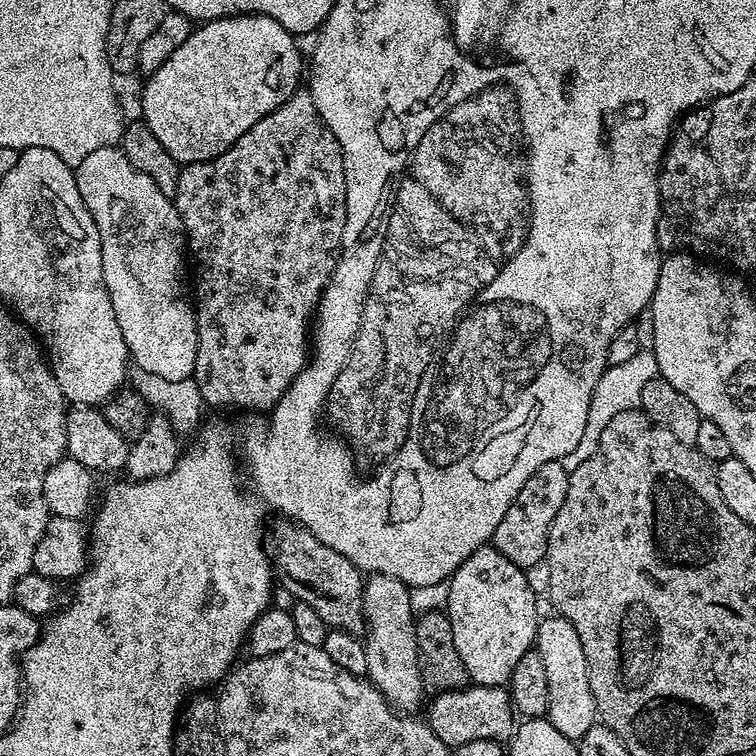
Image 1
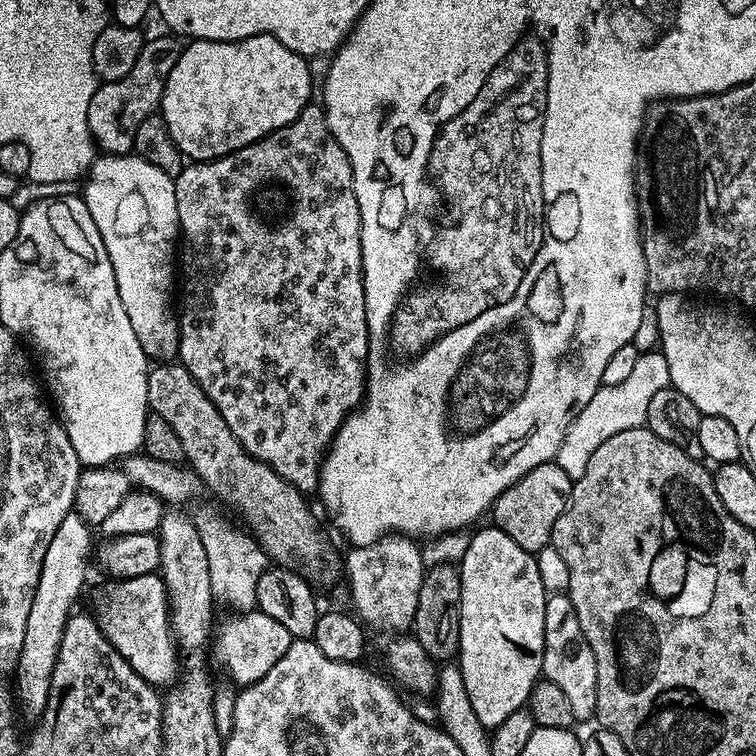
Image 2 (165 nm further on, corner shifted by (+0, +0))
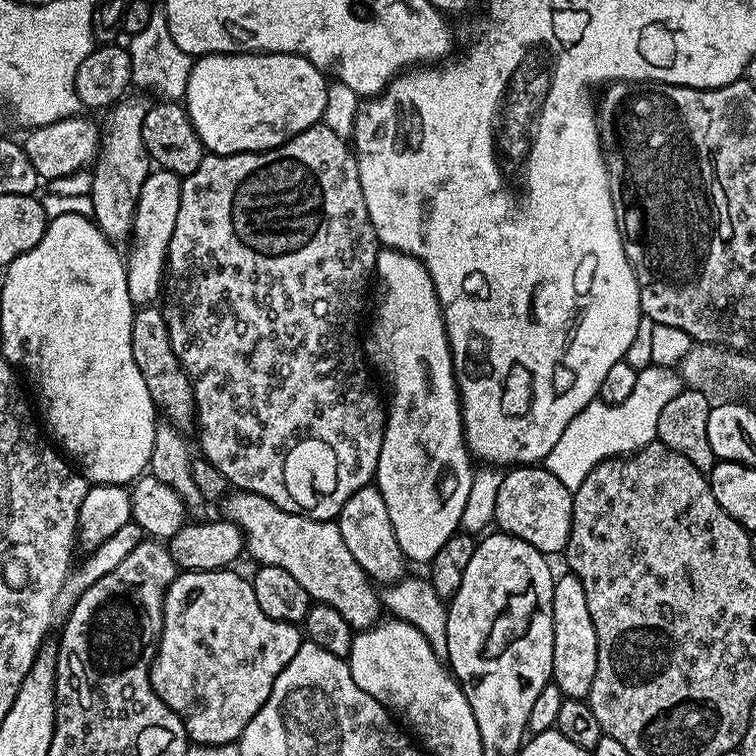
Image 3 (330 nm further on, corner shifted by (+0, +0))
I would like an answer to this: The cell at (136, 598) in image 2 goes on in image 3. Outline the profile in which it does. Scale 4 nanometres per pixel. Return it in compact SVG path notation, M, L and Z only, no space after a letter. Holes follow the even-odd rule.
M235 570L181 571L164 592L164 621L160 645L150 670L150 682L178 714L192 744L231 744L239 741L250 718L262 710L274 678L286 670L286 662L298 654L302 632L295 624L270 618L254 598L251 579L239 576Z

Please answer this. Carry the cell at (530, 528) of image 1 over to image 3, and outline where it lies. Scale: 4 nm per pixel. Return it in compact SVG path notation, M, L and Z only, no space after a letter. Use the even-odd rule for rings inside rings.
M512 466L504 472L498 502L494 506L495 527L508 536L530 542L534 550L545 554L563 553L572 529L573 489L562 486L543 466Z

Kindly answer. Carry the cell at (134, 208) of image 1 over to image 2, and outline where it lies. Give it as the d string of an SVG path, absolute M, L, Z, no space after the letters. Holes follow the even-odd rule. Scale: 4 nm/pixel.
M100 154L93 160L92 167L88 169L83 184L82 199L86 202L86 210L90 210L90 218L94 218L94 226L98 226L98 234L102 234L106 254L110 254L110 266L114 266L114 282L118 282L118 298L122 298L122 306L126 309L126 315L130 318L130 326L134 326L134 334L138 334L138 342L147 356L159 358L164 362L171 361L180 351L180 317L174 307L174 300L172 304L172 283L175 280L177 283L178 280L178 241L181 239L180 223L178 222L178 202L174 198L176 181L170 174L166 174L166 170L158 170L158 166L146 162L141 156L135 154L126 156Z

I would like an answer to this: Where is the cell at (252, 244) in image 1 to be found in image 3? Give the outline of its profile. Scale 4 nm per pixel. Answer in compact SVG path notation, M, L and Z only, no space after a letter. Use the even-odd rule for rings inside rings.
M321 122L321 123L318 123L318 124L315 124L315 125L314 125L314 126L310 126L310 130L302 130L302 134L298 134L298 135L297 135L297 136L295 136L295 137L294 137L294 138L290 138L290 139L289 139L289 140L287 140L287 142L286 142L286 143L285 143L285 144L283 144L283 145L282 145L282 146L278 146L278 147L277 147L277 148L271 148L271 149L270 149L270 150L266 150L266 151L265 151L265 152L243 152L243 153L242 153L242 154L230 154L230 155L229 155L229 156L213 156L213 155L211 155L211 154L206 154L206 155L205 155L205 156L204 156L204 157L203 157L203 158L202 158L202 162L201 162L201 163L200 163L200 165L199 165L199 166L198 166L198 170L194 170L194 174L190 174L190 175L189 175L189 176L185 176L185 177L183 177L183 179L181 179L181 181L180 181L180 201L179 201L179 202L178 202L178 222L174 222L174 234L173 234L173 235L172 235L172 237L171 237L171 238L170 238L170 246L169 246L169 247L168 247L168 262L167 262L167 265L166 265L166 287L165 287L165 288L164 288L164 289L163 289L163 292L162 292L162 311L163 311L163 313L164 313L164 317L165 317L165 318L166 318L166 326L167 326L167 327L168 327L168 329L169 329L169 330L170 330L170 342L171 342L171 343L172 343L172 345L173 345L173 346L174 346L174 354L175 354L175 355L176 355L176 356L177 356L177 358L178 358L178 359L180 359L180 365L181 365L181 366L182 366L182 367L183 367L183 368L184 368L184 369L185 369L185 370L186 370L186 374L187 374L187 375L188 375L188 377L189 377L189 378L190 378L190 382L191 382L191 383L192 383L192 389L193 389L193 390L194 390L194 402L195 402L195 403L196 403L196 424L197 424L197 425L198 425L198 429L199 429L199 428L200 428L200 448L199 448L199 444L198 444L198 452L199 452L199 455L200 455L200 456L201 456L201 457L203 457L203 459L206 459L206 460L208 460L208 461L209 461L209 462L210 462L210 463L212 463L212 465L214 465L214 466L215 466L215 468L217 468L217 470L218 470L218 471L219 471L219 472L221 472L221 473L222 473L222 475L224 475L224 477L225 477L225 478L227 478L227 479L228 479L228 482L229 482L229 485L231 485L231 487L232 487L232 488L233 488L233 489L236 489L236 490L239 490L239 491L241 491L241 492L253 492L253 493L254 493L254 494L262 494L262 498L266 498L266 499L267 499L267 500L269 500L269 501L270 501L270 502L274 502L274 506L278 506L278 507L279 507L279 508L281 508L281 509L282 509L282 510L286 510L286 511L287 511L287 512L289 512L289 513L290 513L290 514L298 514L298 515L299 515L299 516L309 516L309 517L310 517L310 518L314 518L314 519L315 519L315 520L336 520L336 519L337 519L337 517L339 517L339 515L340 515L340 511L341 511L341 510L342 510L342 506L346 506L346 502L347 502L347 501L348 501L348 499L349 499L349 498L350 498L350 494L354 494L354 493L355 493L355 492L357 492L357 491L358 491L358 490L362 490L362 489L363 489L363 488L367 488L367 487L369 487L369 485L371 485L371 484L372 484L372 483L373 483L373 481L375 481L375 479L376 479L376 467L377 467L377 466L378 466L378 454L382 454L382 438L383 438L383 437L384 437L384 421L385 421L385 419L386 419L386 404L385 404L385 401L384 401L384 400L383 400L383 399L382 399L382 396L379 396L379 394L378 394L378 393L376 393L376 388L375 388L375 386L374 386L374 385L372 385L372 380L371 380L371 378L370 378L370 377L368 377L368 372L369 372L369 373L370 373L370 364L369 364L369 361L368 361L368 360L367 360L367 359L366 359L366 357L365 357L365 355L364 355L364 349L363 349L363 347L362 347L362 324L361 324L361 328L360 328L360 311L362 311L362 310L363 310L363 308L364 308L364 295L366 295L366 294L367 294L367 292L370 292L370 281L371 281L371 280L372 280L372 279L373 279L373 276L374 276L374 273L375 273L375 271L376 271L376 254L377 254L377 251L378 251L378 241L377 241L377 238L376 238L376 231L375 231L375 230L374 230L374 226L373 226L373 225L372 225L372 223L371 223L371 222L370 222L370 214L369 214L369 213L368 213L368 211L367 211L367 210L366 210L366 198L362 198L362 182L361 182L361 181L360 181L360 179L359 179L359 178L358 178L358 162L357 162L357 161L356 161L356 154L355 154L355 151L353 151L353 149L352 149L352 148L351 148L351 147L350 147L350 144L349 144L349 141L348 141L348 140L347 140L347 139L345 139L345 137L342 137L342 136L339 136L339 135L338 135L338 134L336 134L336 133L334 133L334 132L333 132L333 130L330 130L330 129L328 129L328 128L327 128L327 126L326 126L326 125L325 125L325 124L324 124L324 123L323 123L323 122Z

